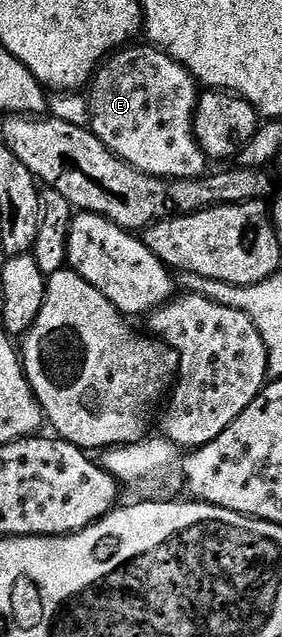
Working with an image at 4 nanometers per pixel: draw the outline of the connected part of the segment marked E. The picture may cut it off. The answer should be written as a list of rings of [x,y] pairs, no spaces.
[[[127,46],[111,55],[94,73],[92,83],[88,88],[88,124],[94,133],[126,164],[139,168],[141,172],[146,172],[150,176],[162,176],[165,180],[179,180],[180,178],[196,178],[197,176],[207,175],[208,158],[202,153],[201,146],[194,137],[194,111],[198,105],[200,95],[200,85],[191,72],[180,62],[176,62],[169,54],[163,52],[161,48],[145,46],[146,48],[134,48],[138,46]]]

